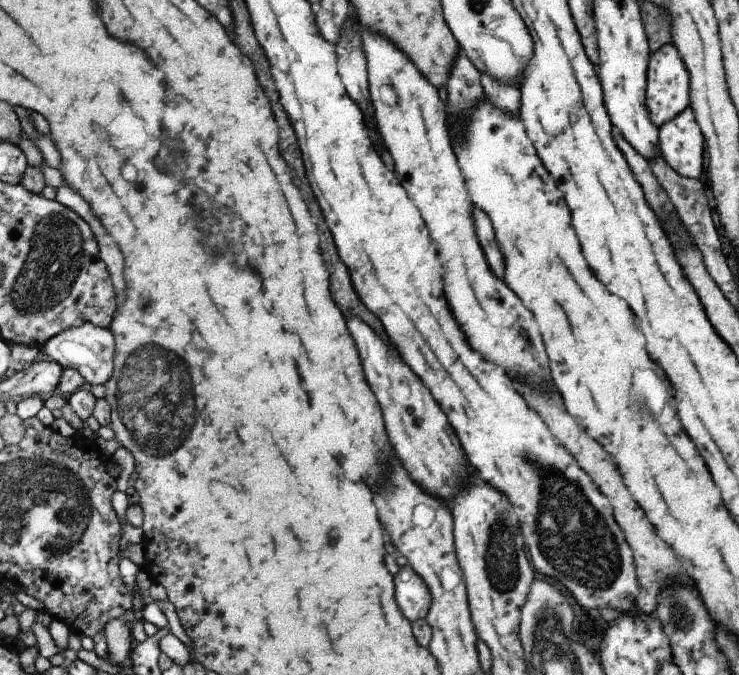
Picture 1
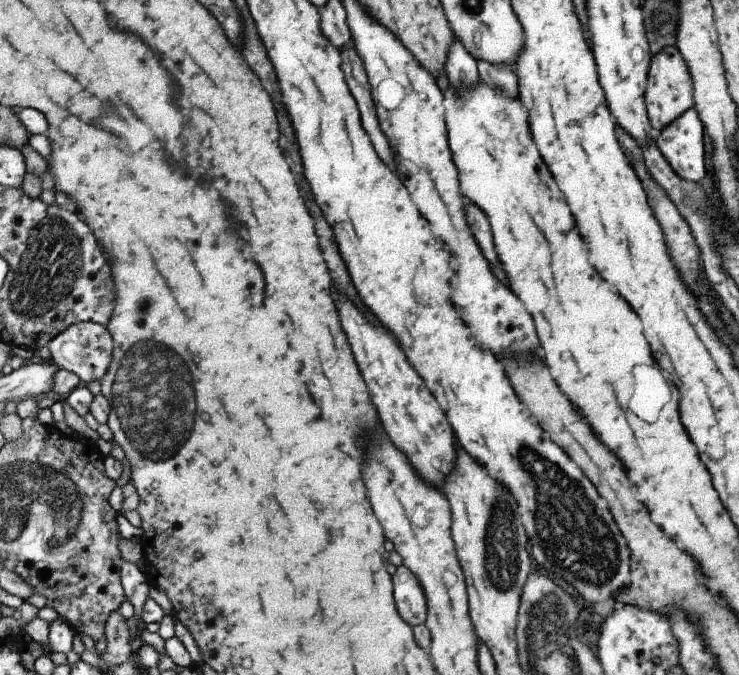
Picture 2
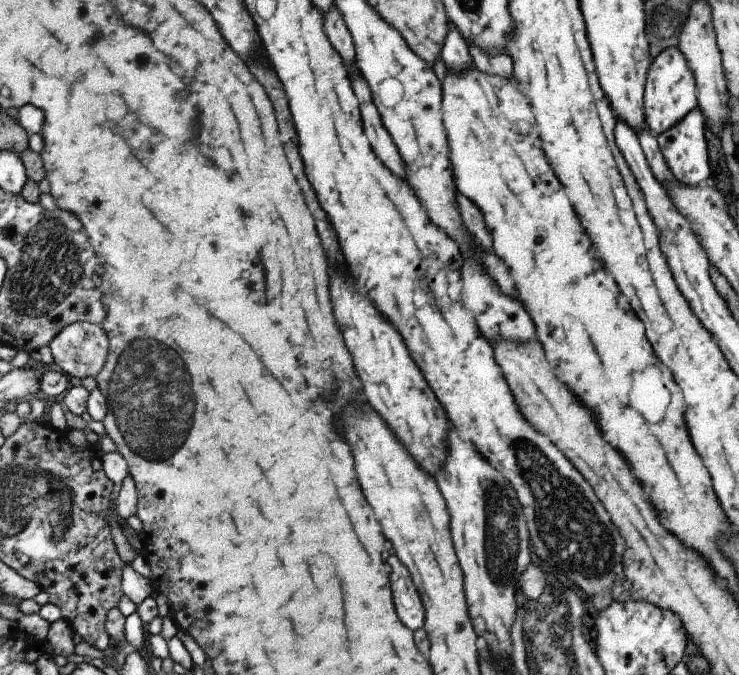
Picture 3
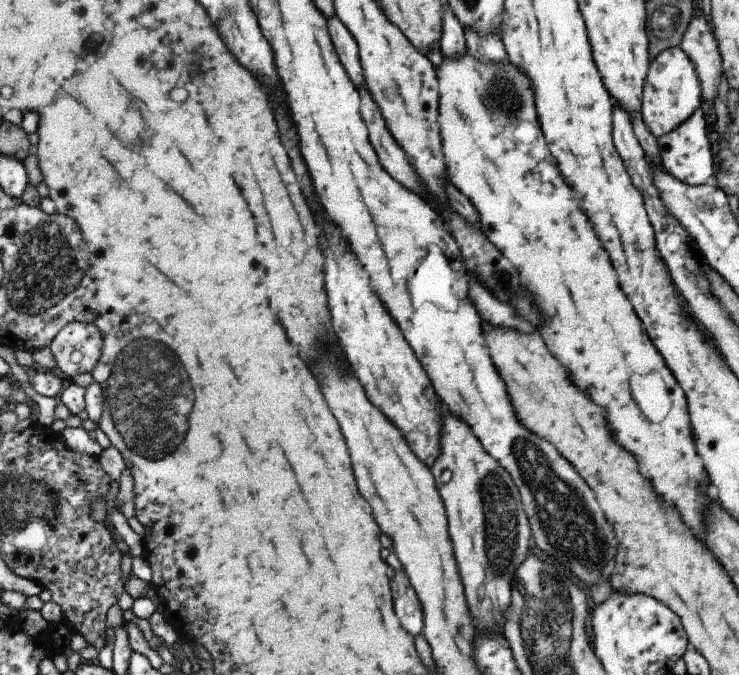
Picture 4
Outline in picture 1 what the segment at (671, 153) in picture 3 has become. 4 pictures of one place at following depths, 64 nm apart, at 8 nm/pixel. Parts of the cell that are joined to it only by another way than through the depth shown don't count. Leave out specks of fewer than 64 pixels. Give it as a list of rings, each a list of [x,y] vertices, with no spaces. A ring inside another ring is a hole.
[[[685,108],[679,116],[659,126],[657,146],[661,160],[683,178],[699,180],[703,172],[703,142],[691,108]]]

